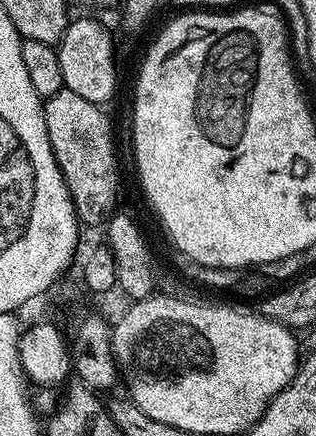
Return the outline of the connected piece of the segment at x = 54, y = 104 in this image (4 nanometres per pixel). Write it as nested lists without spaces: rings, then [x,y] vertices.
[[[66,90],[54,93],[54,97],[43,100],[43,104],[50,149],[54,149],[76,217],[84,225],[103,224],[117,210],[116,190],[120,187],[120,175],[116,172],[116,143],[112,140],[112,123],[105,108]]]

